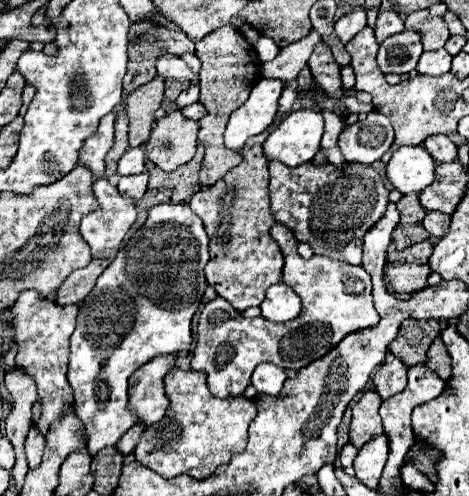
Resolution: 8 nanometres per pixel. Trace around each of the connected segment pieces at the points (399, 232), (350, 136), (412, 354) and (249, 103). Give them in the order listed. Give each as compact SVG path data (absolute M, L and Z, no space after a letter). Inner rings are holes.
M406 194L398 202L398 212L400 212L400 224L396 226L392 240L398 250L404 250L412 244L424 242L430 238L430 234L422 226L422 218L426 216L426 210L422 208L418 194Z
M378 110L368 112L364 122L348 124L338 138L338 148L346 162L370 166L380 160L382 154L392 146L394 132L390 120Z
M404 320L398 336L390 344L390 352L406 366L426 362L426 352L432 340L440 334L438 320Z
M278 79L258 80L250 92L250 98L232 112L224 132L224 146L230 150L240 150L250 136L264 132L274 120L282 90L284 84Z

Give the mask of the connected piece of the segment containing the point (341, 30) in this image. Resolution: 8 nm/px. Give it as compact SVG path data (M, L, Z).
M356 10L356 12L350 12L346 16L342 16L338 22L336 22L336 34L342 42L350 42L362 28L366 28L366 12L364 10Z

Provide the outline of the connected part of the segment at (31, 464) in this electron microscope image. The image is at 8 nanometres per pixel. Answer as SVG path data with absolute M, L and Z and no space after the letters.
M30 428L28 438L26 438L26 458L28 458L28 468L34 470L42 462L42 450L44 450L44 436L38 432L38 428Z

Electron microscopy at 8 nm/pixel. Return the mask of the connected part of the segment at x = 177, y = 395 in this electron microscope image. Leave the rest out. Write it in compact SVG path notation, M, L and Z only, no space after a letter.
M172 368L166 378L168 408L158 424L142 432L134 458L142 466L158 472L162 478L188 474L192 478L206 478L218 466L228 464L230 456L242 452L248 440L248 424L256 416L256 404L248 398L216 398L206 386L206 374L196 370Z

